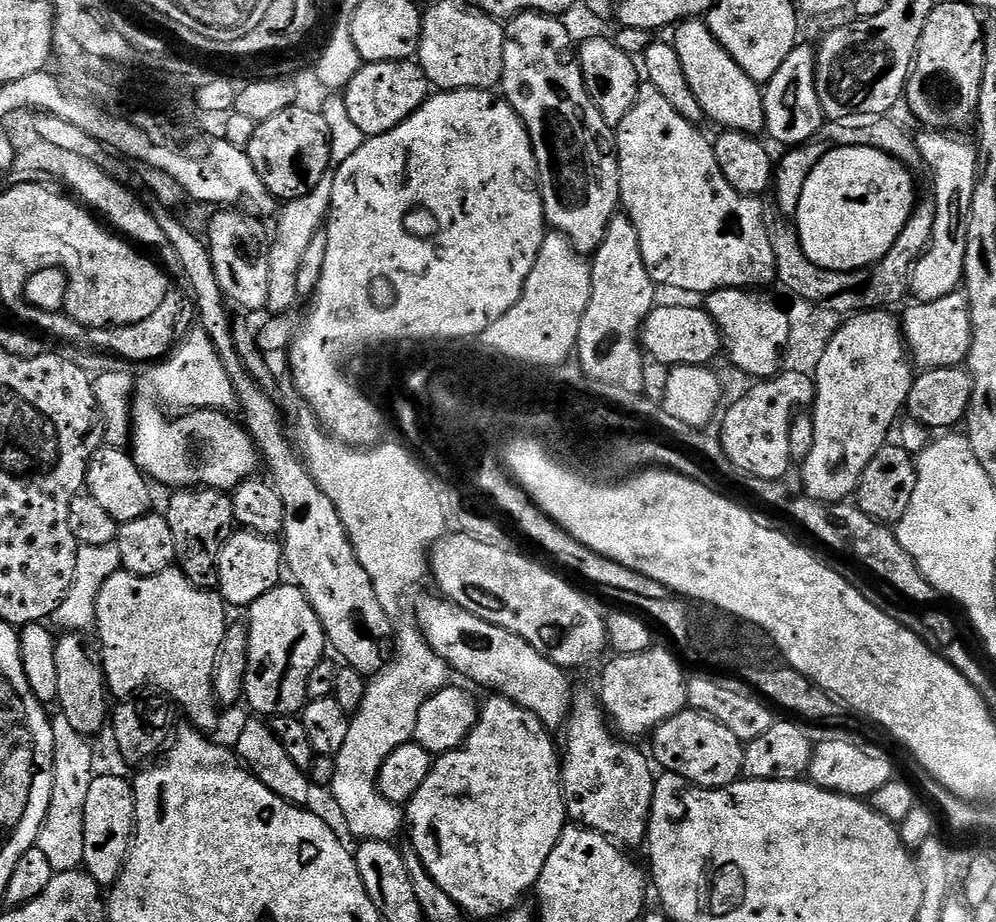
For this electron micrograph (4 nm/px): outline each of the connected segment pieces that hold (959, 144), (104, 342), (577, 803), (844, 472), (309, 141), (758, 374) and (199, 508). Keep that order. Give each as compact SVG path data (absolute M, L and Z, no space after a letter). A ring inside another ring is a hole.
M924 130L918 136L921 161L932 167L932 184L936 187L934 230L932 243L912 271L911 295L921 304L938 302L946 294L957 291L964 283L966 266L966 234L970 202L978 175L978 148L963 140L960 134L945 134L940 130Z
M176 290L169 291L162 306L158 306L158 310L154 310L154 314L150 314L150 318L142 318L142 322L137 324L122 324L111 328L83 329L78 322L74 322L63 311L38 310L27 302L21 303L15 312L18 319L24 320L23 327L25 329L35 330L53 341L55 341L54 339L69 340L70 343L76 344L84 336L85 342L90 347L101 348L104 352L113 352L114 355L121 356L124 360L160 362L173 351L174 345L177 343L176 327L180 324L180 296Z
M595 695L575 697L562 735L562 783L569 821L607 836L624 850L643 845L656 789L653 761L613 731Z
M877 310L849 315L830 338L826 352L818 364L814 375L816 412L811 413L814 444L810 454L799 465L800 480L804 483L802 492L810 500L847 501L856 491L862 478L862 470L866 470L870 458L874 458L874 454L878 454L878 450L889 443L890 433L905 411L914 371L912 372L910 353L904 343L901 321L897 317L895 320L892 314L888 310Z
M293 106L274 114L273 118L261 121L251 136L251 140L245 148L256 173L262 178L263 184L271 191L277 199L287 202L302 198L309 190L316 188L320 180L325 179L328 164L333 163L332 159L332 132L323 111L312 108L300 108Z
M719 288L706 296L706 307L720 327L722 344L731 366L757 381L768 380L781 371L780 355L781 358L785 355L790 334L789 309L766 293L750 288Z
M181 488L169 496L166 515L174 533L176 564L194 586L215 589L222 546L234 531L232 497L216 488Z

